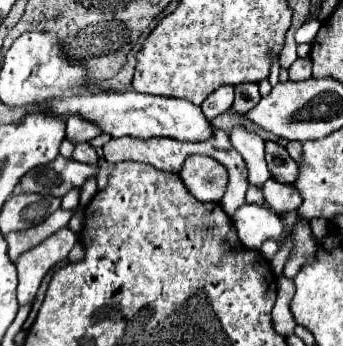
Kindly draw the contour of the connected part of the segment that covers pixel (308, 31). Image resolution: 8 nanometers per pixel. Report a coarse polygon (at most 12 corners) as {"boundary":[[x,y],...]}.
{"boundary":[[311,19],[295,34],[298,44],[311,44],[322,22]]}

